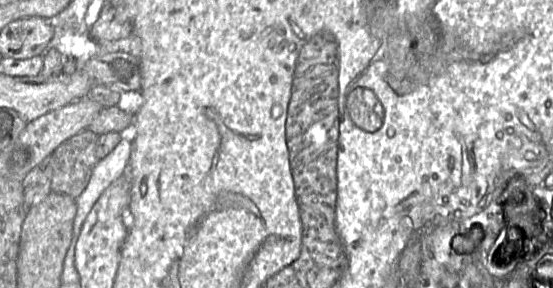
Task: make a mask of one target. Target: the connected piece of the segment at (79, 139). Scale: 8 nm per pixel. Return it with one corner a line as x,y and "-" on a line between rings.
86,128
61,143
51,155
52,179
51,191
77,199
86,188
92,172
98,162
96,142
100,135

